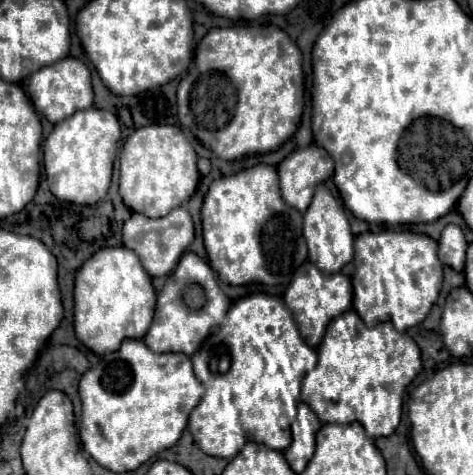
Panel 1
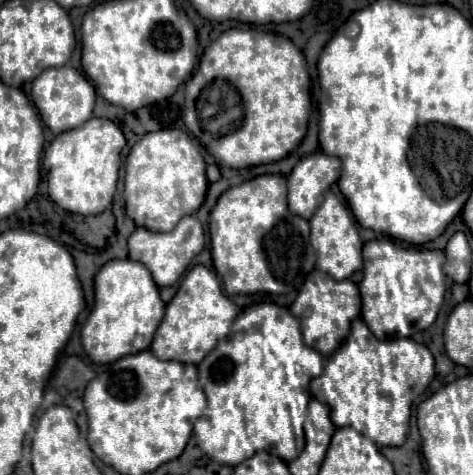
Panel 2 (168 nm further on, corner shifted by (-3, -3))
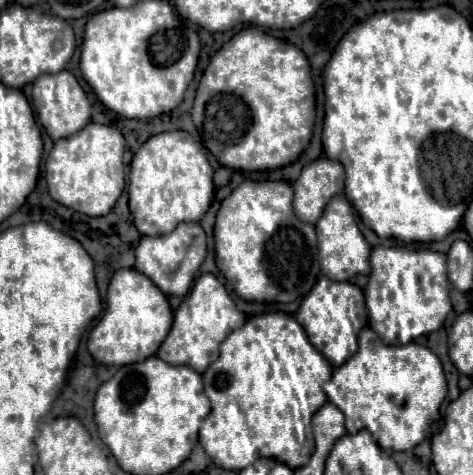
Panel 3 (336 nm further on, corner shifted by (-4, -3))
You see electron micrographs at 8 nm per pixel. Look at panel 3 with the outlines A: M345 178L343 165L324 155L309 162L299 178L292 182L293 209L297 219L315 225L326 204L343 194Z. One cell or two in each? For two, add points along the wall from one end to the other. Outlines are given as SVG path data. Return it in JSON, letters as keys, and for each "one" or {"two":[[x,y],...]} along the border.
{"A":"one"}

